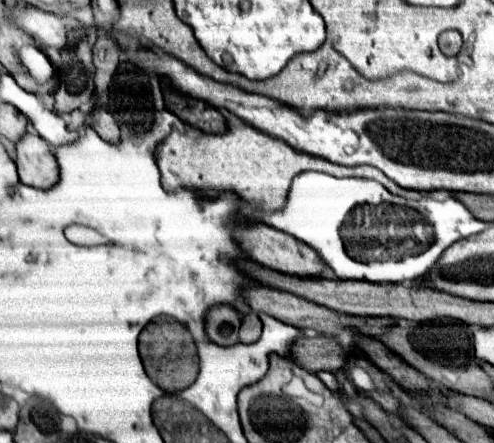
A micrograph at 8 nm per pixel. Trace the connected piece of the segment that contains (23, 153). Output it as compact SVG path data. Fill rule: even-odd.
M24 133L24 139L18 139L16 143L16 167L20 181L24 185L36 187L36 189L48 189L58 181L58 163L56 157L50 151L50 145L36 133Z

